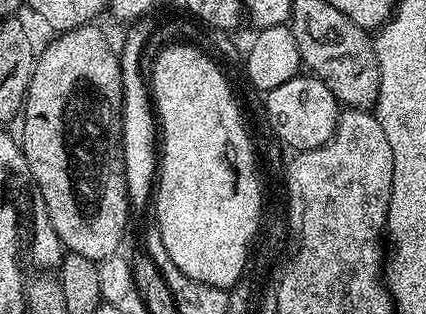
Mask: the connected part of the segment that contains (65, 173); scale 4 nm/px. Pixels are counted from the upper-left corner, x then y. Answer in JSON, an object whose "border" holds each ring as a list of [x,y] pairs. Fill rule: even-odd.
{"border":[[[83,26],[80,28],[73,28],[71,32],[64,32],[58,35],[55,35],[53,38],[54,41],[51,42],[50,45],[47,46],[46,49],[41,49],[40,55],[37,57],[36,63],[34,65],[34,73],[32,74],[32,78],[30,79],[30,85],[28,86],[28,90],[26,91],[26,102],[24,105],[24,111],[21,113],[20,121],[22,120],[22,136],[20,135],[20,147],[22,149],[22,153],[24,154],[24,158],[28,162],[28,166],[30,167],[30,172],[34,176],[34,180],[38,183],[38,189],[40,190],[40,194],[44,198],[44,206],[48,210],[48,218],[52,222],[52,226],[56,230],[56,234],[60,238],[60,242],[62,243],[63,249],[69,250],[70,252],[75,252],[76,254],[80,254],[84,258],[88,258],[89,260],[95,262],[101,262],[106,260],[109,256],[115,255],[119,251],[118,248],[122,244],[122,235],[126,232],[126,214],[131,211],[130,202],[129,202],[129,194],[126,193],[126,184],[125,184],[125,164],[124,164],[124,154],[122,153],[122,86],[121,86],[121,66],[119,64],[119,53],[117,51],[110,49],[110,44],[106,41],[106,36],[101,32],[100,29],[94,28],[95,26]]]}

